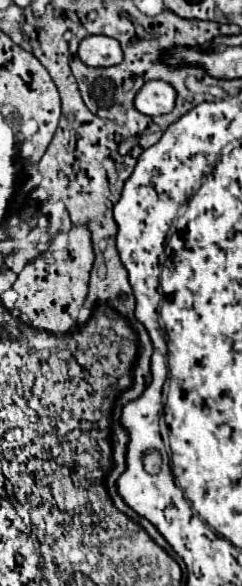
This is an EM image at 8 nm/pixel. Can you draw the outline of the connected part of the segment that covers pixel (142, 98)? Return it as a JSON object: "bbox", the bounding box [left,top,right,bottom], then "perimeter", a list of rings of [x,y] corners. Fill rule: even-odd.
{"bbox":[134,80,176,116],"perimeter":[[[152,80],[140,88],[140,92],[136,94],[134,106],[138,112],[146,116],[160,116],[160,114],[172,112],[174,100],[176,100],[176,90],[170,84]]]}

